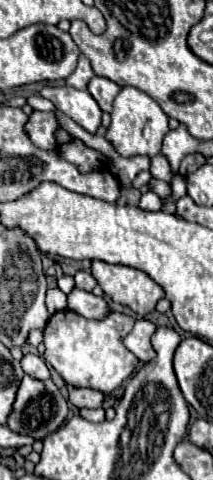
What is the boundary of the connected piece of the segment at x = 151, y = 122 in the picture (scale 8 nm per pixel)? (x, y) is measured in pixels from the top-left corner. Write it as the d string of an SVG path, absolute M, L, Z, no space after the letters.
M123 87L119 95L113 101L111 111L111 125L107 127L107 139L113 143L113 147L123 157L135 157L135 155L147 155L155 157L161 151L161 139L169 131L167 115L159 107L155 99L151 99L147 93L135 89L135 87Z

